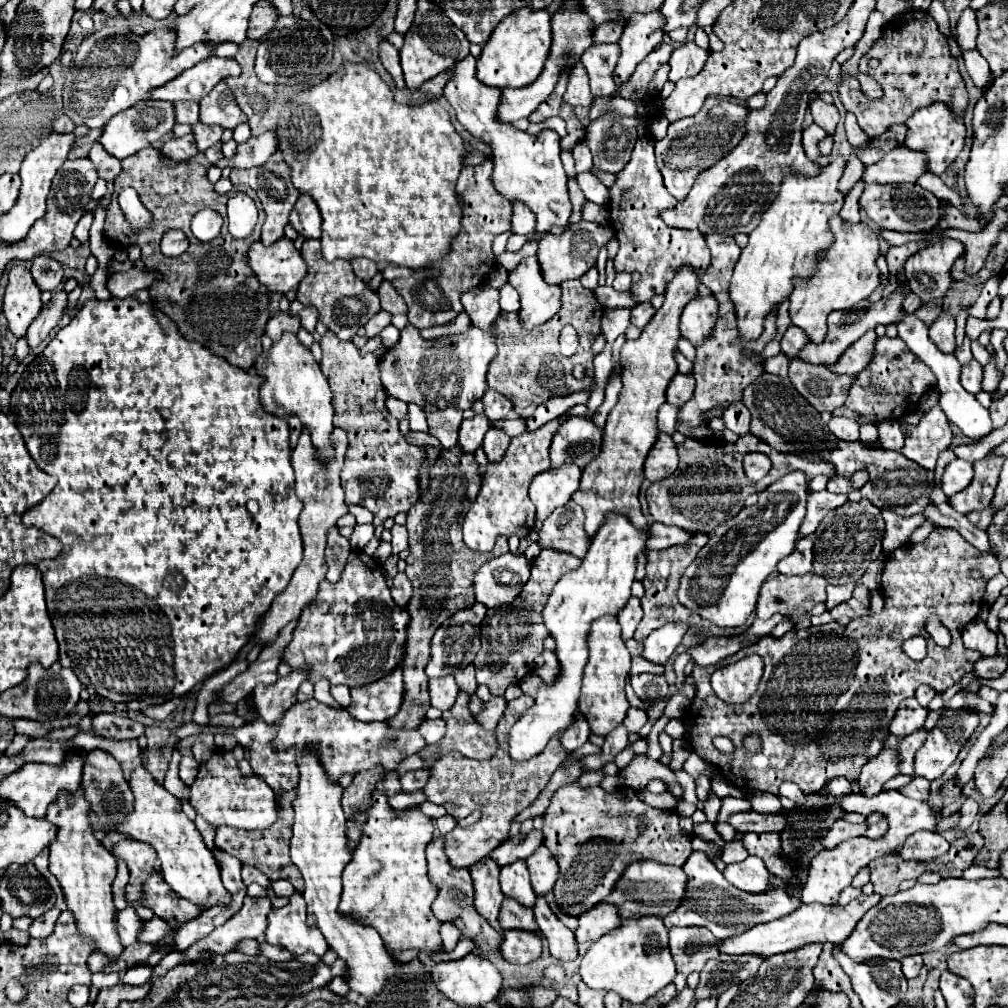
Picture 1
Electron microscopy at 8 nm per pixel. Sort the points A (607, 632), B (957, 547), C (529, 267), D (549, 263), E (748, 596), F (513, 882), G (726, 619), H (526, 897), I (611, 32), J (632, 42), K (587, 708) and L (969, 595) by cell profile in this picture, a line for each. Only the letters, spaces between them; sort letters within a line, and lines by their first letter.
A K
B L
C
D
E G
F H
I
J

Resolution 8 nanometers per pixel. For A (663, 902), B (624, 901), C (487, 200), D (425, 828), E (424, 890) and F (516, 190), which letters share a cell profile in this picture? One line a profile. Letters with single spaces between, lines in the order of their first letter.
A B
C
D E
F

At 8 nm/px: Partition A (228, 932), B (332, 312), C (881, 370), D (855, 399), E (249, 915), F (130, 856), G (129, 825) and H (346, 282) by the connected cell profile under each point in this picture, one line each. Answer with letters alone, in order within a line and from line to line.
A E
B H
C D
F
G

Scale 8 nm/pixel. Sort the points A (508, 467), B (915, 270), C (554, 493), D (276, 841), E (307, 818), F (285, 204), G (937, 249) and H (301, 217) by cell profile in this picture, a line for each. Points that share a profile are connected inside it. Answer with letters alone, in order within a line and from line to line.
A
B G
C
D
E
F
H

